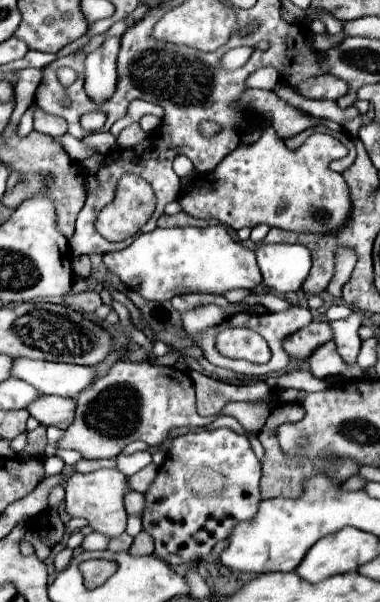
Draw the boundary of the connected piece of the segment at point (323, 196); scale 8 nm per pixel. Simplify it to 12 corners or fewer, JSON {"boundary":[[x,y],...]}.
{"boundary":[[272,127],[196,175],[178,203],[236,231],[336,233],[348,149]]}

